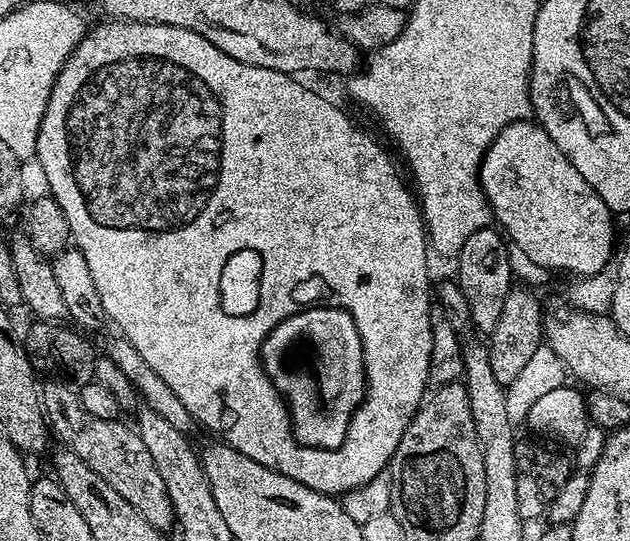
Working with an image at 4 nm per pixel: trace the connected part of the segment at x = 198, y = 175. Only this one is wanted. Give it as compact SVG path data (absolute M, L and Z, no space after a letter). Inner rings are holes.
M106 20L106 23L104 23L104 24L103 24L103 26L98 26L98 27L96 27L96 28L95 28L95 30L93 30L93 29L91 29L91 30L90 30L90 31L89 31L89 33L87 33L87 35L86 35L86 37L85 37L85 38L83 38L83 39L82 39L82 43L81 43L81 44L79 44L79 46L78 46L78 47L77 47L77 48L75 48L75 50L74 50L74 53L73 53L73 54L71 54L71 55L70 55L70 57L69 57L69 58L67 58L67 59L66 59L66 63L64 63L64 64L63 64L63 66L62 66L62 70L61 70L61 71L60 71L60 73L58 73L58 79L57 79L57 80L55 80L55 82L54 82L54 87L53 87L53 88L52 88L52 92L51 92L51 93L50 93L50 99L49 99L49 100L48 100L48 108L47 108L47 109L46 109L46 111L45 111L45 112L44 112L44 120L43 120L43 121L42 121L42 123L41 123L41 124L40 124L40 128L39 128L39 129L38 129L38 153L37 153L37 155L36 155L36 163L37 163L37 162L38 162L38 166L39 166L39 168L40 168L40 169L42 169L42 174L43 174L43 176L44 176L44 177L46 177L46 182L47 182L47 184L48 184L48 185L50 185L50 190L48 190L48 194L49 194L49 197L52 197L52 198L54 198L54 199L55 199L55 200L56 200L56 204L60 204L60 208L61 208L61 209L62 209L62 211L63 211L63 212L64 212L64 216L65 216L65 217L66 217L66 219L67 219L67 220L68 220L68 228L69 228L69 229L70 229L70 237L71 237L71 239L72 239L72 242L73 242L73 245L74 245L74 246L75 246L75 247L76 247L76 249L78 249L78 250L79 250L79 251L80 251L80 252L84 252L84 260L88 260L88 268L89 268L89 270L91 270L91 272L92 272L92 281L94 281L94 283L96 283L96 292L100 292L100 304L104 304L104 312L105 312L105 313L106 313L106 317L107 317L107 319L109 319L109 321L110 321L110 322L111 322L111 323L113 323L113 322L115 322L115 324L116 324L116 325L118 325L118 330L117 330L117 333L118 333L118 334L119 334L119 335L121 335L121 337L123 337L123 338L126 338L126 339L127 339L127 340L129 340L129 342L130 342L130 343L131 343L131 344L132 344L132 348L136 348L136 352L140 352L140 356L144 356L144 361L146 361L146 362L147 362L147 363L148 363L148 368L152 368L152 372L156 372L156 376L160 376L160 380L164 380L164 384L168 384L168 388L172 388L172 392L176 392L176 396L177 396L177 397L178 397L178 399L179 399L179 400L180 400L180 404L184 404L184 408L188 408L188 412L189 412L189 413L190 413L190 416L191 416L191 419L193 419L193 421L194 421L194 422L195 422L195 423L197 423L197 425L198 425L198 422L199 422L199 424L200 424L200 425L202 425L202 426L207 426L207 428L208 428L208 429L210 429L210 430L211 430L211 432L212 432L212 433L214 433L214 434L219 434L219 436L220 436L220 437L222 437L222 438L219 438L219 439L221 439L221 441L222 441L222 442L223 442L223 443L225 443L225 445L227 445L227 446L230 446L230 447L231 447L231 448L232 448L232 449L233 449L233 450L235 450L235 451L236 451L236 452L240 452L240 453L241 453L241 454L243 454L243 455L244 455L244 456L248 456L248 457L249 457L249 458L251 458L251 459L252 459L252 460L256 460L256 464L264 464L264 465L265 465L265 466L267 466L267 467L268 467L268 468L272 468L272 469L273 469L273 470L275 470L275 471L276 471L276 472L280 472L280 473L281 473L281 474L283 474L283 475L284 475L284 476L292 476L292 480L296 480L296 481L297 481L297 482L299 482L299 483L300 483L300 484L304 484L304 485L305 485L305 486L307 486L307 487L308 487L308 488L312 488L312 489L313 489L313 490L315 490L315 491L316 491L316 492L320 492L320 493L321 493L321 494L329 494L329 495L331 495L331 496L343 496L343 495L346 495L346 494L347 494L347 493L349 493L349 491L350 491L350 490L354 490L354 489L356 489L356 488L357 488L357 487L358 487L358 486L362 486L362 485L364 485L364 484L365 484L365 483L366 483L366 482L370 482L370 481L371 481L371 480L373 480L373 478L375 478L375 477L377 477L377 476L378 476L378 475L381 475L381 474L382 474L382 473L383 473L383 471L385 471L385 470L386 470L386 469L387 469L387 467L389 467L389 465L390 465L390 457L391 457L391 456L392 456L392 455L394 455L394 453L395 453L395 452L396 452L396 448L397 448L397 447L398 447L398 445L399 445L399 444L400 444L400 440L401 440L401 439L402 439L402 437L403 437L403 436L404 436L404 432L405 432L405 431L406 431L406 429L407 429L407 428L409 428L409 427L410 427L410 421L412 421L412 419L414 419L414 414L415 414L415 413L416 413L416 412L417 412L417 410L418 410L418 407L419 407L419 406L421 406L421 405L422 405L422 403L423 403L423 401L424 401L424 399L425 399L425 398L426 398L426 397L427 397L427 394L428 394L428 389L427 389L427 390L426 390L426 386L427 386L427 387L429 387L429 386L430 386L430 385L431 385L431 380L430 380L430 361L431 361L431 360L432 360L432 324L431 324L431 323L430 323L430 312L431 312L431 309L432 309L432 286L431 286L431 290L430 290L430 270L429 270L429 268L428 268L428 267L426 267L426 254L427 254L427 255L428 255L428 235L427 235L427 232L426 232L426 223L425 223L425 222L423 222L423 220L422 220L422 211L421 211L421 209L420 209L420 202L419 202L419 199L418 199L418 198L417 198L417 197L415 197L415 195L414 195L414 194L413 194L413 193L412 193L412 190L411 190L411 187L410 187L410 186L409 186L409 185L408 185L408 182L407 182L407 186L408 186L408 187L406 187L406 182L405 182L405 180L404 180L404 179L402 179L402 178L401 178L401 176L400 176L400 175L398 175L398 166L397 166L397 164L396 164L396 163L394 163L394 162L393 162L393 160L392 160L392 159L390 159L390 154L389 154L389 152L388 152L388 151L386 151L386 150L385 150L385 148L384 148L384 147L382 147L382 146L381 146L381 144L380 144L380 143L378 143L378 142L377 142L377 140L376 140L376 139L374 139L374 138L373 138L373 136L372 136L372 135L370 135L370 134L369 134L369 132L368 132L368 131L366 131L366 130L361 130L361 128L360 128L360 127L358 127L358 126L357 126L357 124L356 124L356 123L354 123L354 122L353 122L353 120L352 120L352 119L350 119L350 118L349 118L349 116L348 116L348 115L346 115L346 114L345 114L345 113L346 113L346 112L347 112L347 111L346 111L346 110L345 110L345 109L343 109L343 107L340 107L340 106L337 106L337 105L336 105L336 104L328 104L328 100L324 100L324 96L323 96L323 95L322 95L322 93L320 93L320 92L319 92L319 91L318 91L318 90L317 90L317 89L314 89L314 90L309 90L309 88L308 88L308 87L306 87L306 86L305 86L305 84L304 84L304 83L302 83L302 80L299 80L299 79L298 79L298 78L297 78L297 77L294 77L294 76L291 76L291 75L289 75L289 74L285 74L285 73L284 73L284 72L280 72L280 71L279 71L279 70L273 70L273 69L272 69L272 68L256 68L256 67L255 67L255 66L253 66L253 65L252 65L252 64L240 64L240 60L232 60L232 56L228 56L228 55L227 55L227 54L225 54L225 53L224 53L224 52L220 52L220 48L216 48L216 44L212 44L212 43L211 43L211 42L209 42L209 41L208 41L208 40L204 40L204 36L200 36L200 35L199 35L199 34L197 34L197 33L196 33L196 32L192 32L192 31L191 31L191 30L189 30L189 29L188 29L188 28L176 28L176 27L175 27L175 26L169 26L169 25L168 25L168 24L156 24L156 23L155 23L155 22L127 22L127 21L125 21L125 20Z

